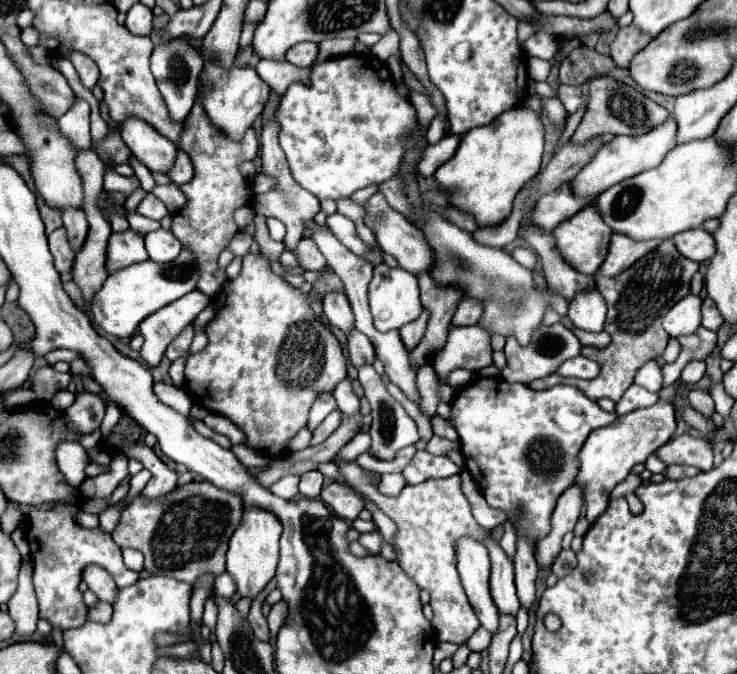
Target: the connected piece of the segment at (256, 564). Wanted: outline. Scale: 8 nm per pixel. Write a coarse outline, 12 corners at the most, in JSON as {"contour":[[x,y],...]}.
{"contour":[[245,509],[227,571],[255,597],[275,575],[281,521]]}

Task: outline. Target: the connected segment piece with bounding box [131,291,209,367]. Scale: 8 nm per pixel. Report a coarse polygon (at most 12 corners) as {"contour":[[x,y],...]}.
{"contour":[[187,293],[145,317],[131,339],[149,367],[193,323],[209,297]]}

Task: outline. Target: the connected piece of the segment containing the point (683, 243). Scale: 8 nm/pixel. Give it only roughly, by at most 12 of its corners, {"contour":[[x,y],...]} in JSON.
{"contour":[[701,227],[677,233],[677,251],[695,263],[715,253],[711,233]]}

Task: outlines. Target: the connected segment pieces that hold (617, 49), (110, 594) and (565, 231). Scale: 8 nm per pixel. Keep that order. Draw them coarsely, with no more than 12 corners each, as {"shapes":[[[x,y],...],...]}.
{"shapes":[[[633,25],[621,27],[611,57],[629,67],[631,57],[649,43]],[[97,565],[83,569],[83,581],[107,603],[113,603],[117,585]],[[595,205],[553,231],[563,261],[595,275],[613,231]]]}

